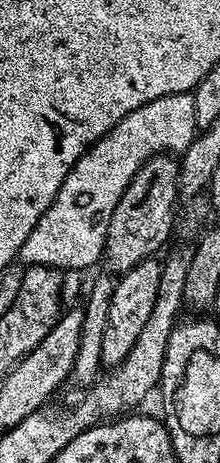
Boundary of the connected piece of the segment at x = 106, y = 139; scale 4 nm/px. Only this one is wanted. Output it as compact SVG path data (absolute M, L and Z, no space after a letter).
M188 92L156 98L120 118L111 132L105 132L74 163L50 209L42 215L32 234L28 234L24 246L20 246L17 259L26 266L43 264L59 270L82 270L78 268L90 268L97 260L99 263L100 245L106 239L105 229L112 210L116 210L116 202L120 202L136 170L153 156L183 154L199 132L194 97Z

